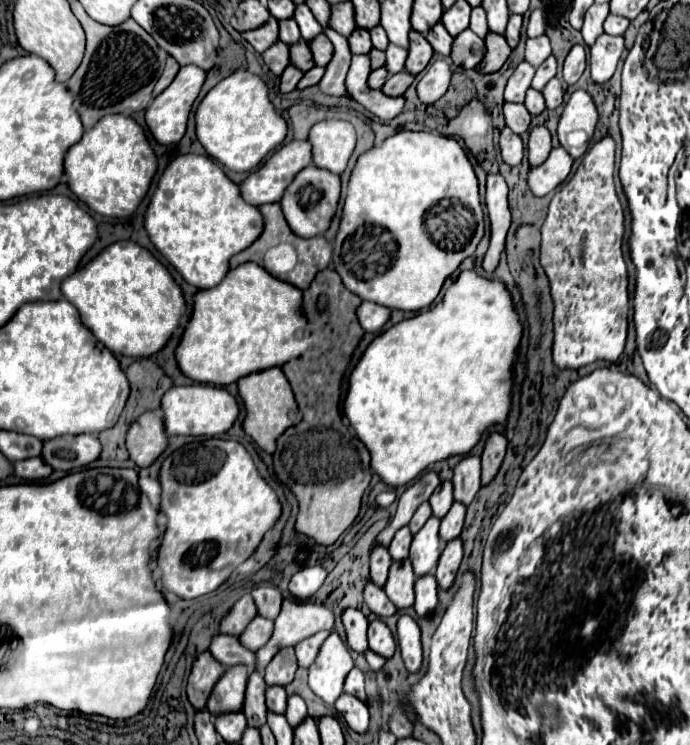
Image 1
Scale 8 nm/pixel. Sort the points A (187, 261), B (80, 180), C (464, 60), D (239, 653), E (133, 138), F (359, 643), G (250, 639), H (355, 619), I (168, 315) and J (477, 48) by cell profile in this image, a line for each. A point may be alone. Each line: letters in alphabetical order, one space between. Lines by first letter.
A
B E
C J
D
F H
G
I

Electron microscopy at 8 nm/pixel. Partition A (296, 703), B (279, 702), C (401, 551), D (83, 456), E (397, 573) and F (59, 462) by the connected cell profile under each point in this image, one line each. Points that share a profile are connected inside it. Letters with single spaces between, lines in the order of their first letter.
A
B
C
D F
E

